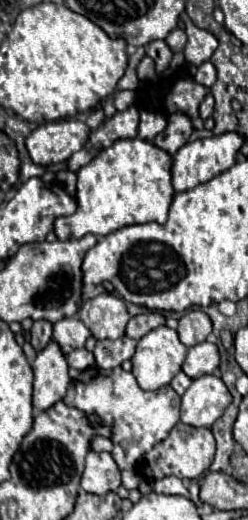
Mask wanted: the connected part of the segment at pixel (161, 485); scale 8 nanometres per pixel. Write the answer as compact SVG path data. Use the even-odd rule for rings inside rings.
M172 475L156 481L154 483L154 491L156 493L164 493L164 495L182 495L182 497L188 497L188 489L184 487L182 479L172 477Z

